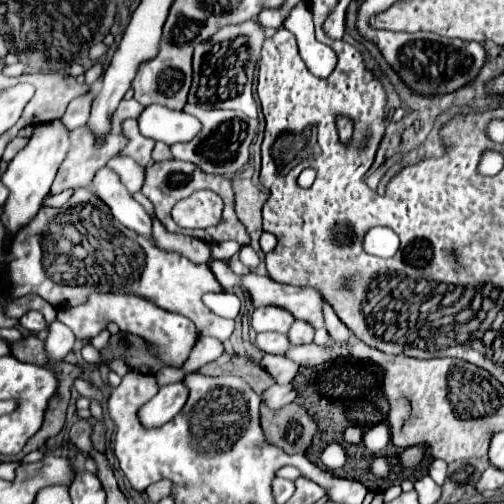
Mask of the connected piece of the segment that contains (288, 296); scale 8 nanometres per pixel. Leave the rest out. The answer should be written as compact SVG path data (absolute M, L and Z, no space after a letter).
M212 258L210 268L214 272L214 276L218 278L218 282L228 290L230 286L246 286L246 290L252 296L254 306L266 306L266 304L278 304L282 308L286 308L288 312L292 312L298 320L306 320L310 322L314 328L322 328L324 326L324 310L322 306L326 304L326 298L322 296L322 292L318 288L310 288L310 286L286 286L286 284L278 284L272 278L264 278L264 276L256 276L256 274L246 274L246 276L236 276L228 264L224 260Z

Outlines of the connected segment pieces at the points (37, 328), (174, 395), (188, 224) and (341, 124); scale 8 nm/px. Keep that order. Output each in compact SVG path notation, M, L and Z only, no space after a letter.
M36 310L26 312L26 314L20 318L20 324L22 324L28 332L42 332L42 330L48 328L44 316L42 316L40 312L36 312Z
M184 382L162 386L160 392L148 404L142 406L140 420L148 428L162 426L184 408L186 400L188 400L188 388Z
M198 190L174 206L172 218L182 228L208 228L220 222L223 206L216 192Z
M338 116L336 121L336 126L338 129L338 136L340 136L340 142L342 144L348 144L350 138L352 138L352 120L346 116Z

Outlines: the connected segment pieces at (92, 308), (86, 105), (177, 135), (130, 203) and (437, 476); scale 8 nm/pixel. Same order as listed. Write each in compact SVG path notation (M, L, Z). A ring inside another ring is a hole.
M92 294L88 298L86 304L82 306L74 306L74 308L60 308L58 322L66 324L74 336L78 340L90 340L94 338L108 322L116 322L120 326L122 332L130 332L136 336L142 336L144 340L150 340L152 344L158 346L158 354L164 362L168 364L182 364L184 362L184 354L190 354L190 348L196 344L198 340L198 332L196 326L174 312L166 312L162 308L158 308L156 304L140 298L140 296L112 296L112 294Z
M92 92L90 96L82 96L82 98L72 100L72 102L68 104L66 114L62 116L62 124L66 124L66 130L74 130L74 128L86 124L88 114L90 114L92 98L94 98L94 92Z
M148 106L140 114L138 122L142 136L166 144L190 142L202 130L202 124L196 116L186 114L184 110L170 110L166 106Z
M102 168L94 176L94 190L104 200L104 204L110 208L112 216L124 224L126 228L132 228L140 236L146 236L152 240L152 218L148 212L132 198L132 194L122 186L116 172L110 168Z
M434 460L428 468L428 476L438 482L438 484L444 484L446 476L448 476L448 464L444 460Z

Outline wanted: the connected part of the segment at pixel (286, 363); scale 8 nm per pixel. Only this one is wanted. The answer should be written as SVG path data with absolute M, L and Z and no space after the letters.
M266 354L266 356L262 358L262 364L268 368L268 372L270 372L270 374L276 378L276 382L280 382L280 384L292 382L294 376L296 376L298 370L300 370L300 366L298 366L294 360L290 360L288 356L284 356L284 354Z

